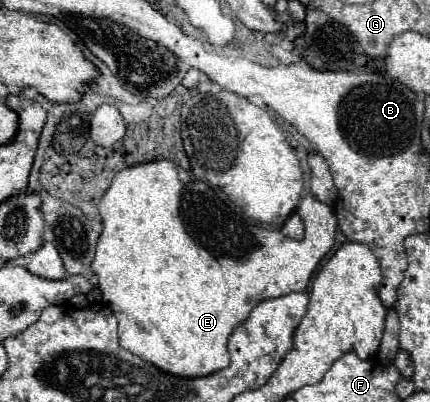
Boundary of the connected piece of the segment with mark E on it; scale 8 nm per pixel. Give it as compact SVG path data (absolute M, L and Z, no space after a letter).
M157 158L151 162L139 162L135 166L129 166L121 172L115 174L109 190L103 194L101 202L99 202L99 214L103 218L103 232L97 240L97 252L93 258L93 272L99 280L99 290L103 294L103 302L111 308L113 304L113 314L119 320L119 344L133 352L135 356L149 360L151 364L155 364L157 368L175 374L175 376L209 376L215 370L223 370L229 366L229 352L227 352L227 340L231 336L231 332L247 320L249 312L253 310L253 306L257 302L261 302L263 298L275 298L275 296L285 296L289 292L305 292L307 284L311 280L311 274L315 270L315 266L321 262L321 258L331 250L333 240L335 240L335 230L337 230L337 218L331 206L319 202L313 194L307 194L301 204L297 214L303 220L305 226L305 238L303 240L291 240L287 238L281 230L269 230L269 228L261 228L251 224L249 220L241 220L241 218L231 218L231 206L215 192L215 188L211 188L209 184L205 184L203 180L191 180L187 184L183 184L177 176L177 166L173 160L167 158Z

